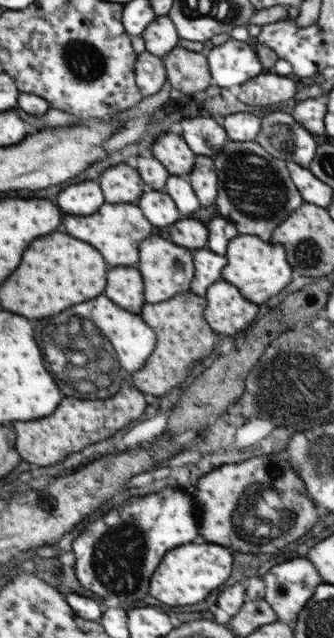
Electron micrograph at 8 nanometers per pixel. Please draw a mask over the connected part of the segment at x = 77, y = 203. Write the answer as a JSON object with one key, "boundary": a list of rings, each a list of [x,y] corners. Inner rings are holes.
{"boundary":[[[85,180],[73,186],[67,186],[59,196],[57,196],[57,206],[67,212],[67,214],[75,214],[75,216],[89,216],[93,212],[97,212],[97,208],[105,204],[103,200],[103,192],[99,188],[97,182]]]}

